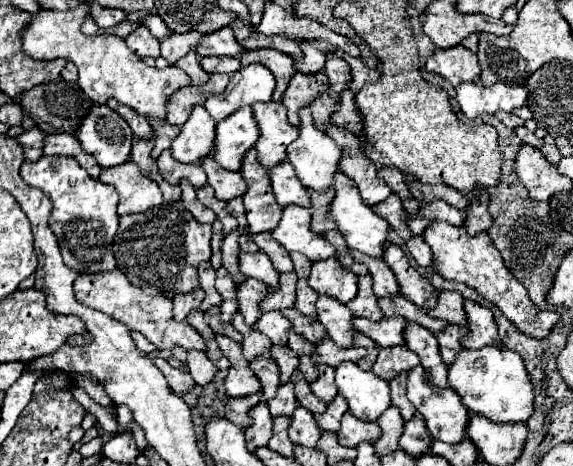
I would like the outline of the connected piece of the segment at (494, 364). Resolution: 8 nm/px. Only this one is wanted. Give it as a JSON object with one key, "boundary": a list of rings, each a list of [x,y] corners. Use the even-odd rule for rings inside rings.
{"boundary":[[[483,348],[461,350],[455,364],[449,366],[449,386],[457,390],[469,412],[479,414],[497,424],[525,424],[533,414],[533,384],[527,368],[513,350]]]}

